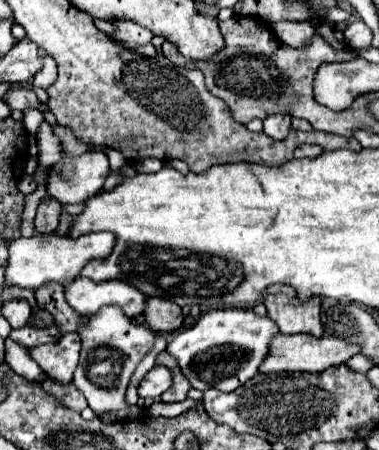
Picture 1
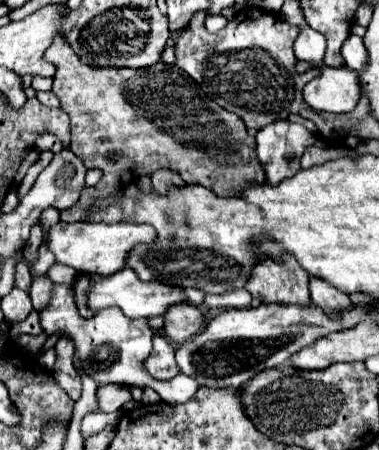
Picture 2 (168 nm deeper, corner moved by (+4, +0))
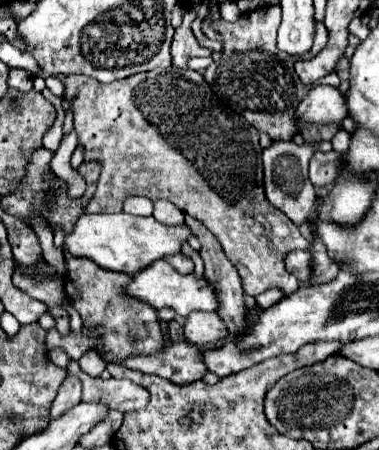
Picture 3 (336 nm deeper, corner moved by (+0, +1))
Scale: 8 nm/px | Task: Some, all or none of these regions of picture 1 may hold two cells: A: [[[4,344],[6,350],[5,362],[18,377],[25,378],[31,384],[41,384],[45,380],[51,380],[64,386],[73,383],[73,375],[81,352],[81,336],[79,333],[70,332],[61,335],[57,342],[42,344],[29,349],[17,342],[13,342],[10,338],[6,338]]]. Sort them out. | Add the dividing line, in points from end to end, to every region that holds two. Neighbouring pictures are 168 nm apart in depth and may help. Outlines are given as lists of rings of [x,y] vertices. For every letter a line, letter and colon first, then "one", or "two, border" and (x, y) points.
A: two, border (29, 349), (28, 354), (36, 362), (46, 379)

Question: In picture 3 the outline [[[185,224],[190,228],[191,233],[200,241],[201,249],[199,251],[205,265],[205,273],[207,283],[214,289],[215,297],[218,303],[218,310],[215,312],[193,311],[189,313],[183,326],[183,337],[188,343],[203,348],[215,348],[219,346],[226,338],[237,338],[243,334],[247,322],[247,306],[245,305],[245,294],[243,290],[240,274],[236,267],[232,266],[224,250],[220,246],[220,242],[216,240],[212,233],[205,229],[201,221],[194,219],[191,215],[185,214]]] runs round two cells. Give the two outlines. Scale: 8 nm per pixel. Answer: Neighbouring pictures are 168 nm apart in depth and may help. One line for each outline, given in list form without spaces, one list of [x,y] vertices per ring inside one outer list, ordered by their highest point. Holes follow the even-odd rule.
[[[185,214],[185,224],[190,228],[191,233],[197,237],[200,241],[201,249],[199,251],[201,258],[205,265],[205,273],[203,278],[206,278],[207,283],[214,289],[215,297],[218,303],[218,310],[216,314],[220,317],[221,321],[226,324],[226,328],[229,332],[229,338],[237,338],[243,334],[247,322],[245,316],[247,315],[247,306],[245,305],[245,294],[243,290],[240,274],[236,267],[232,266],[232,262],[229,261],[224,250],[220,246],[220,242],[216,240],[212,233],[205,229],[204,224],[201,221],[194,219],[191,215]]]
[[[193,311],[185,318],[183,337],[194,346],[203,349],[215,348],[229,338],[226,324],[221,321],[216,312]]]

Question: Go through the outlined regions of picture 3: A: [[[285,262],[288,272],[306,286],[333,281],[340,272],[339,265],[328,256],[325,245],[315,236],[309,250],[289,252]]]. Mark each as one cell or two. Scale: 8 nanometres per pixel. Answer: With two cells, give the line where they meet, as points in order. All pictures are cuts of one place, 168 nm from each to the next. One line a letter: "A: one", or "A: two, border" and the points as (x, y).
A: two, border (310, 248), (311, 268), (313, 270), (310, 279), (311, 283)

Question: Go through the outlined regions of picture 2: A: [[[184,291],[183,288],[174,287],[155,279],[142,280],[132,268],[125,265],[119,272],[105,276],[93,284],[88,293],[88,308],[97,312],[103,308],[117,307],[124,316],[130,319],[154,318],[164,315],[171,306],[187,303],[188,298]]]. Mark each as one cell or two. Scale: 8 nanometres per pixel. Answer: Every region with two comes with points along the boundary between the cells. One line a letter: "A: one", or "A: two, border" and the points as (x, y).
A: one

